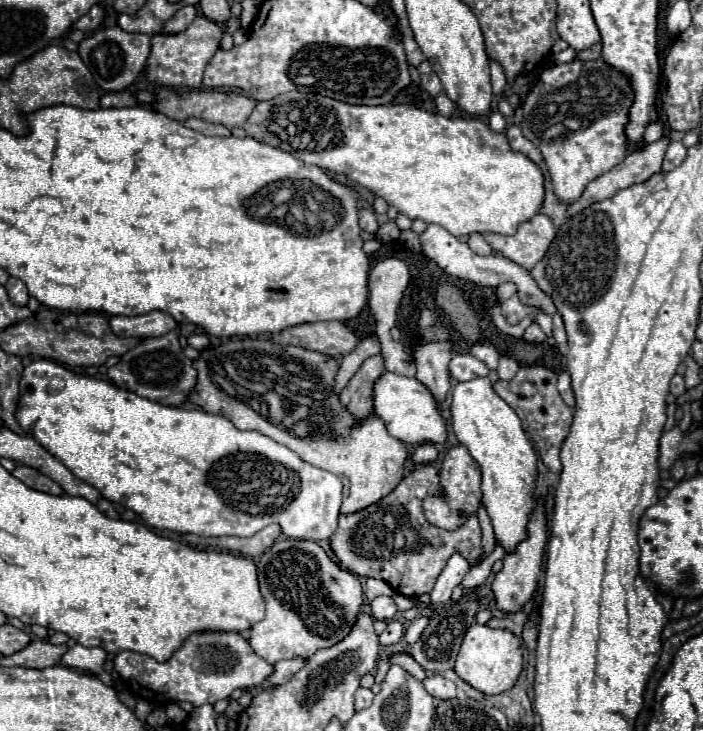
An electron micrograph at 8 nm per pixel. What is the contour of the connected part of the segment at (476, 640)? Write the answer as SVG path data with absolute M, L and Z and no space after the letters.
M473 625L467 631L455 663L457 675L487 695L509 691L515 685L521 669L523 669L521 639L515 637L509 629L491 629L487 625Z

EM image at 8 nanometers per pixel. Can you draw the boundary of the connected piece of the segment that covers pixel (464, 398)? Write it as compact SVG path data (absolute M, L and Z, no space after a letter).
M475 377L471 381L457 383L453 387L453 401L451 401L451 427L455 437L459 439L461 445L465 445L471 453L471 457L479 463L483 481L481 481L481 491L483 491L483 505L491 517L495 537L499 545L503 545L505 551L513 551L519 541L527 537L527 521L529 513L533 509L533 487L535 487L535 475L537 475L537 455L533 451L531 441L525 437L525 431L521 427L521 421L517 413L495 393L489 377Z

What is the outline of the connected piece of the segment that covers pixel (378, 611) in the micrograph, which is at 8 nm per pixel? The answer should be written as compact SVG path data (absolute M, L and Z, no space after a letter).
M377 597L371 601L371 615L375 619L389 621L395 617L395 613L397 613L397 605L395 605L393 597Z

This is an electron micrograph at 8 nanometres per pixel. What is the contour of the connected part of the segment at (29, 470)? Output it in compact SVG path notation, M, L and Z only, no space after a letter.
M17 465L13 469L13 475L23 481L27 487L31 489L37 489L37 491L43 491L43 493L51 493L51 495L61 495L63 489L53 481L49 479L47 475L43 475L41 471L35 471L33 467L27 467L27 465Z

